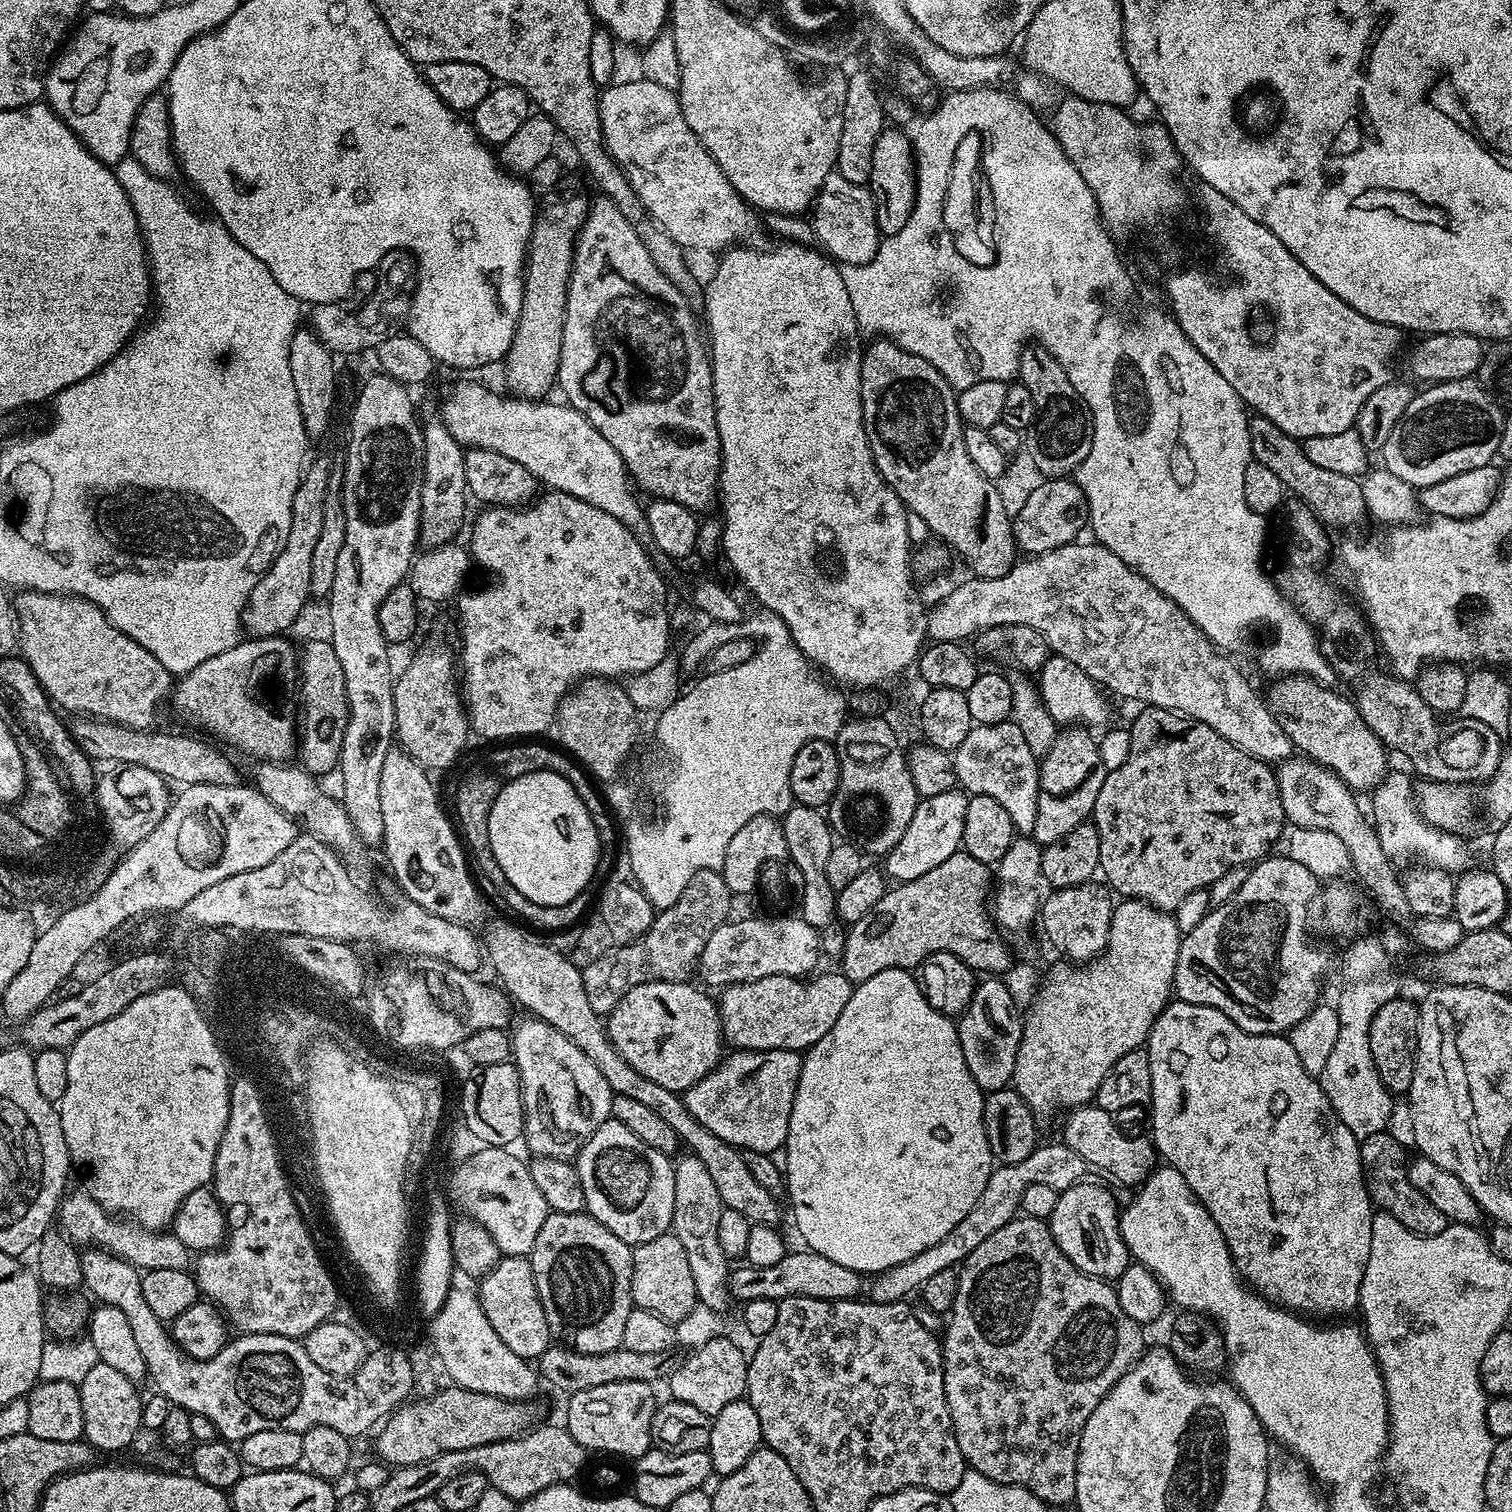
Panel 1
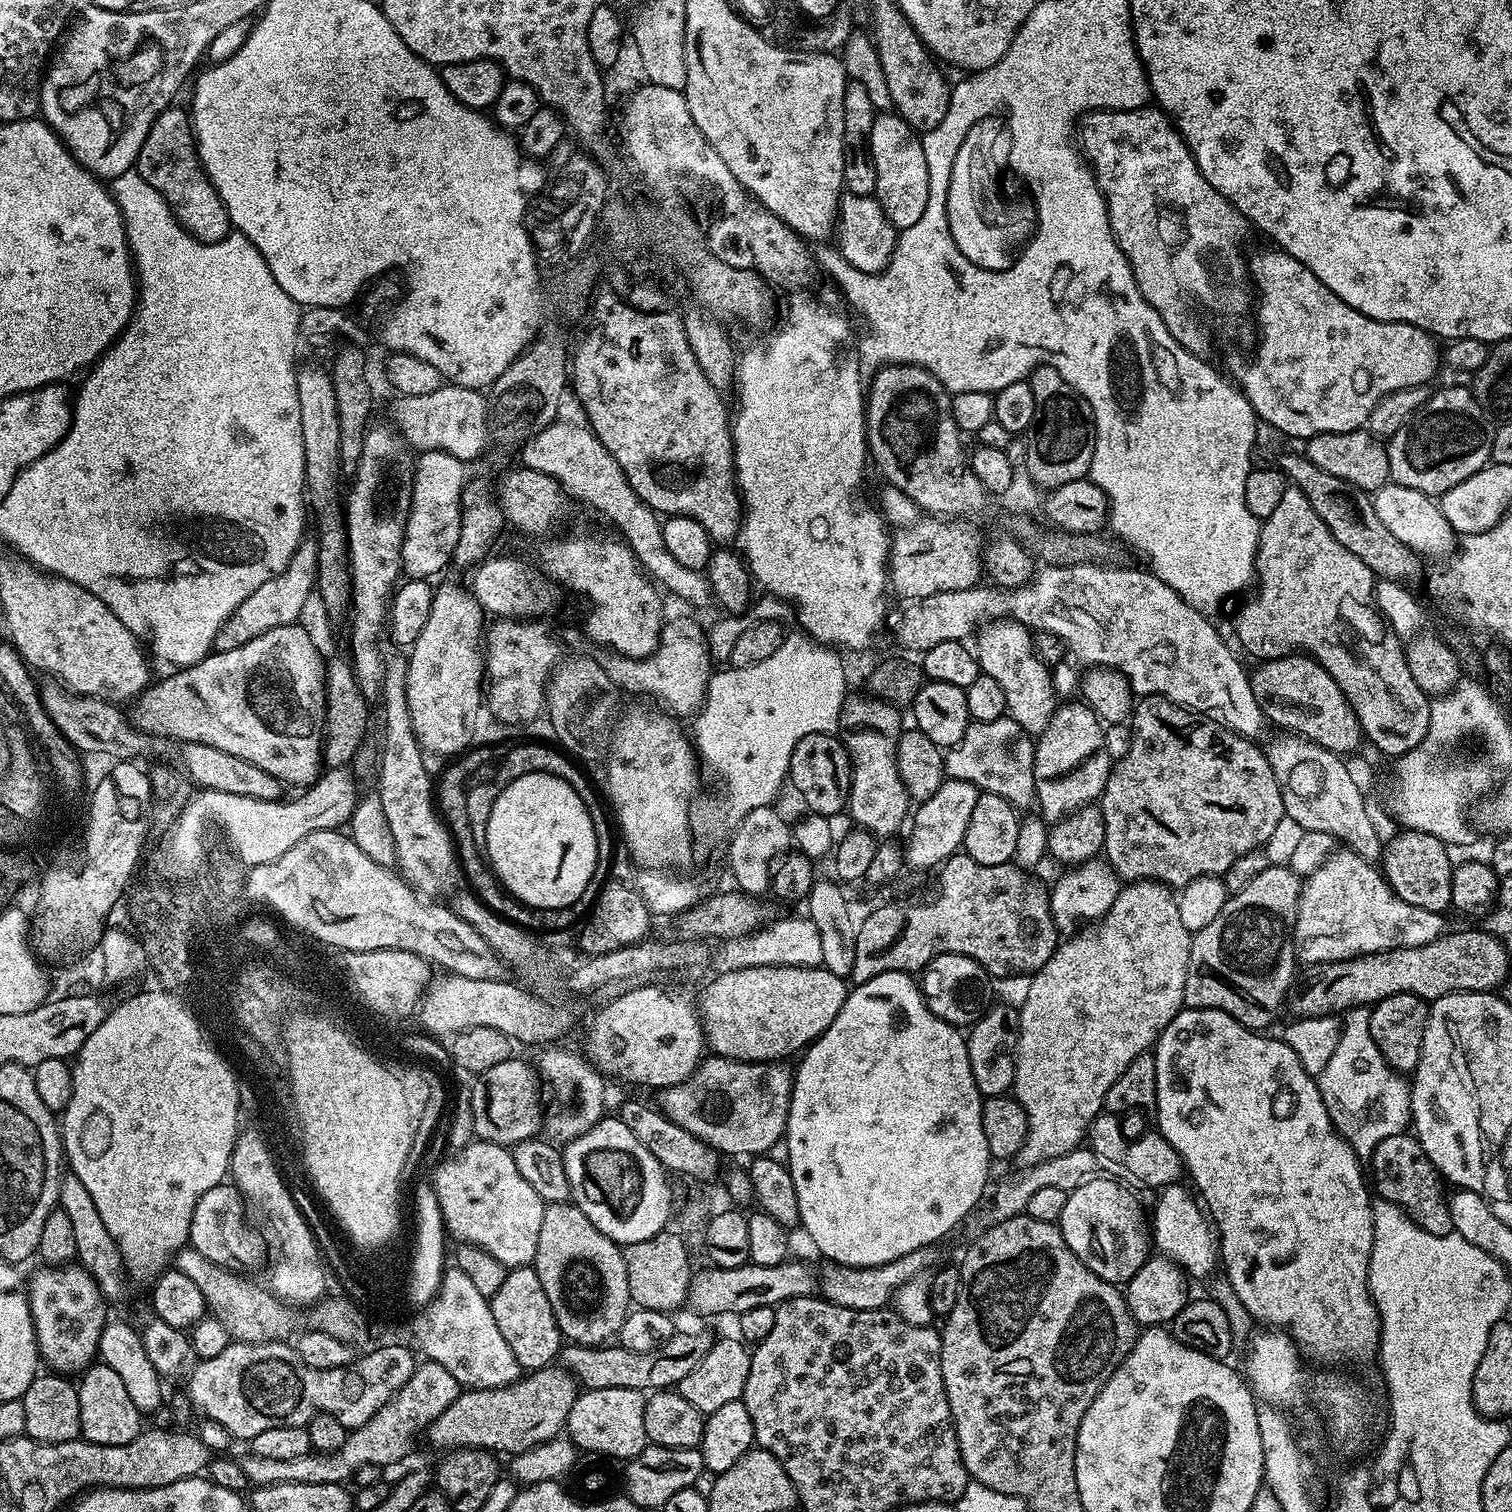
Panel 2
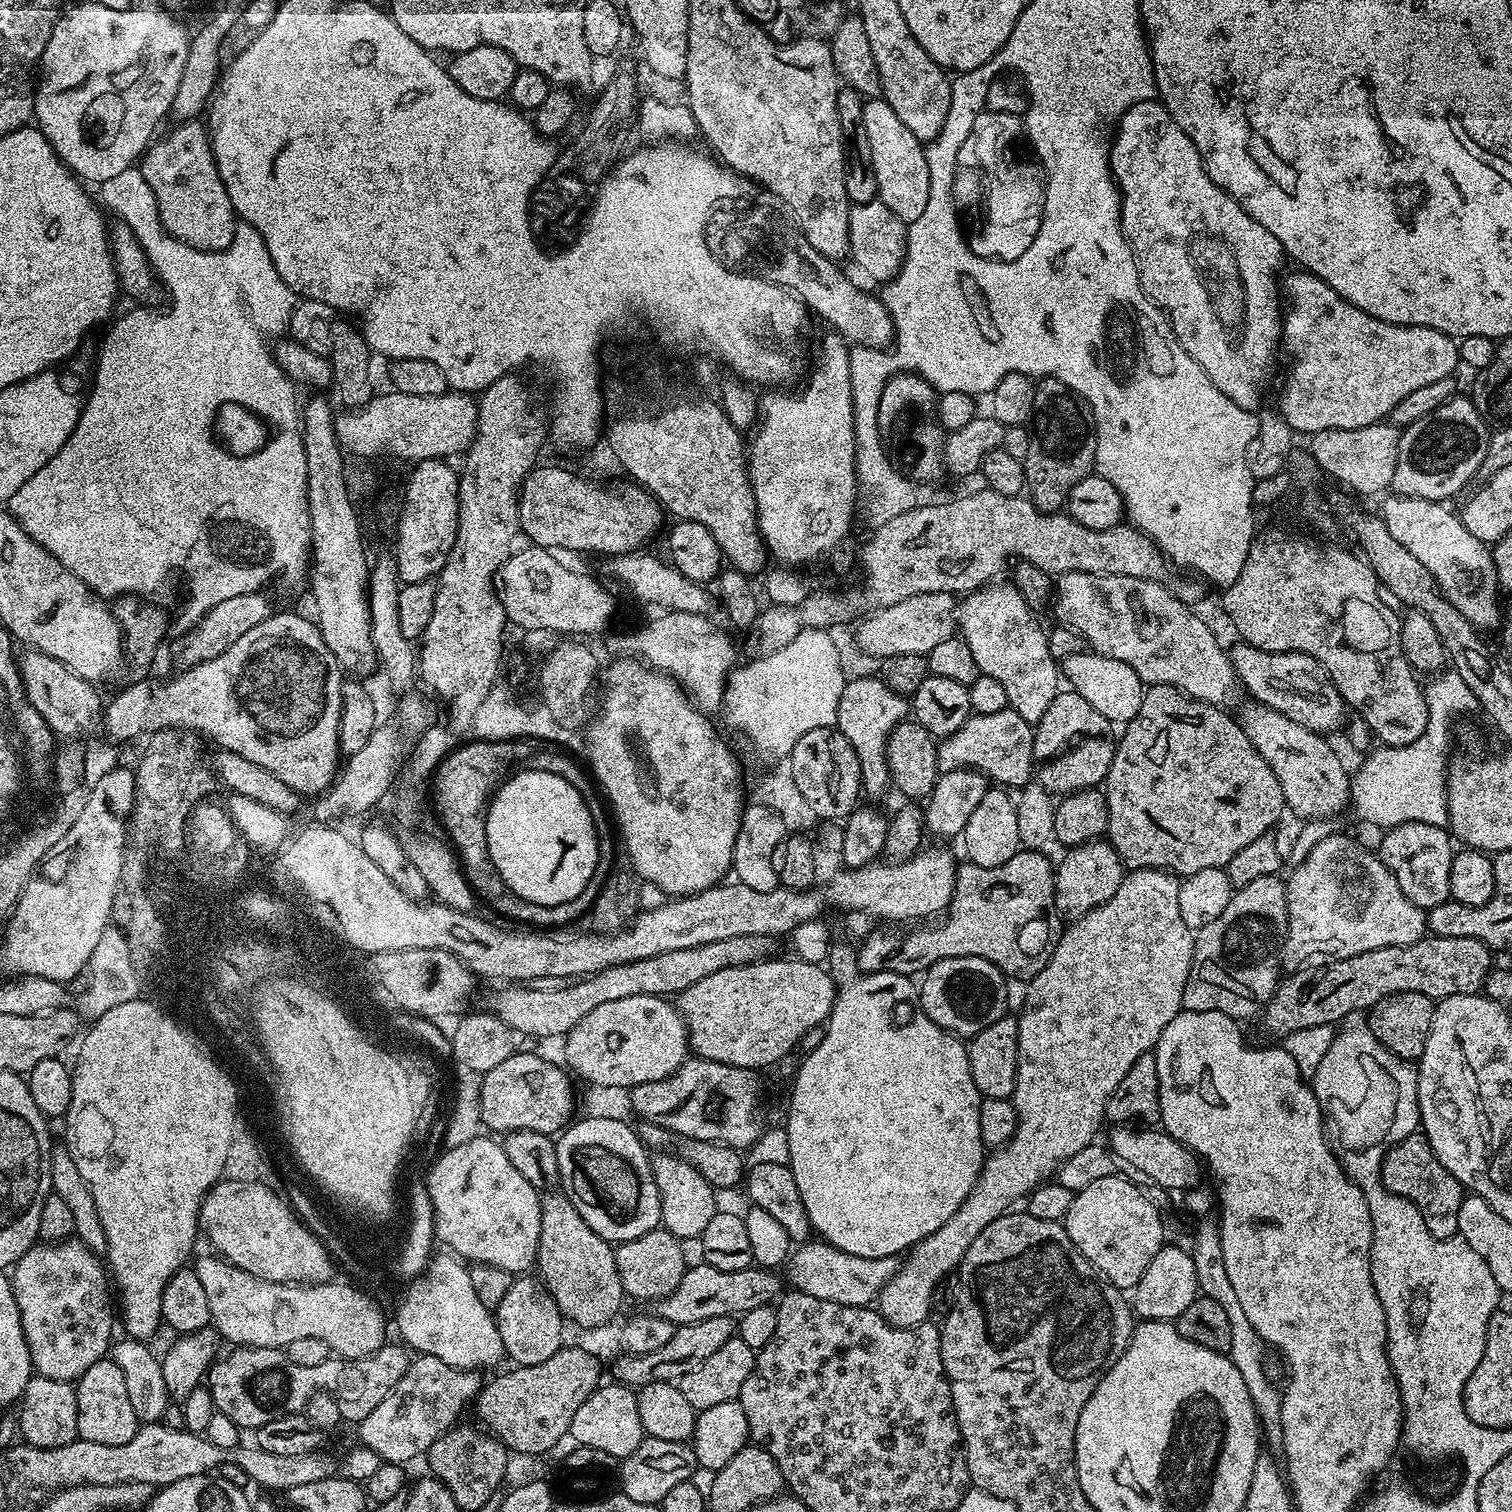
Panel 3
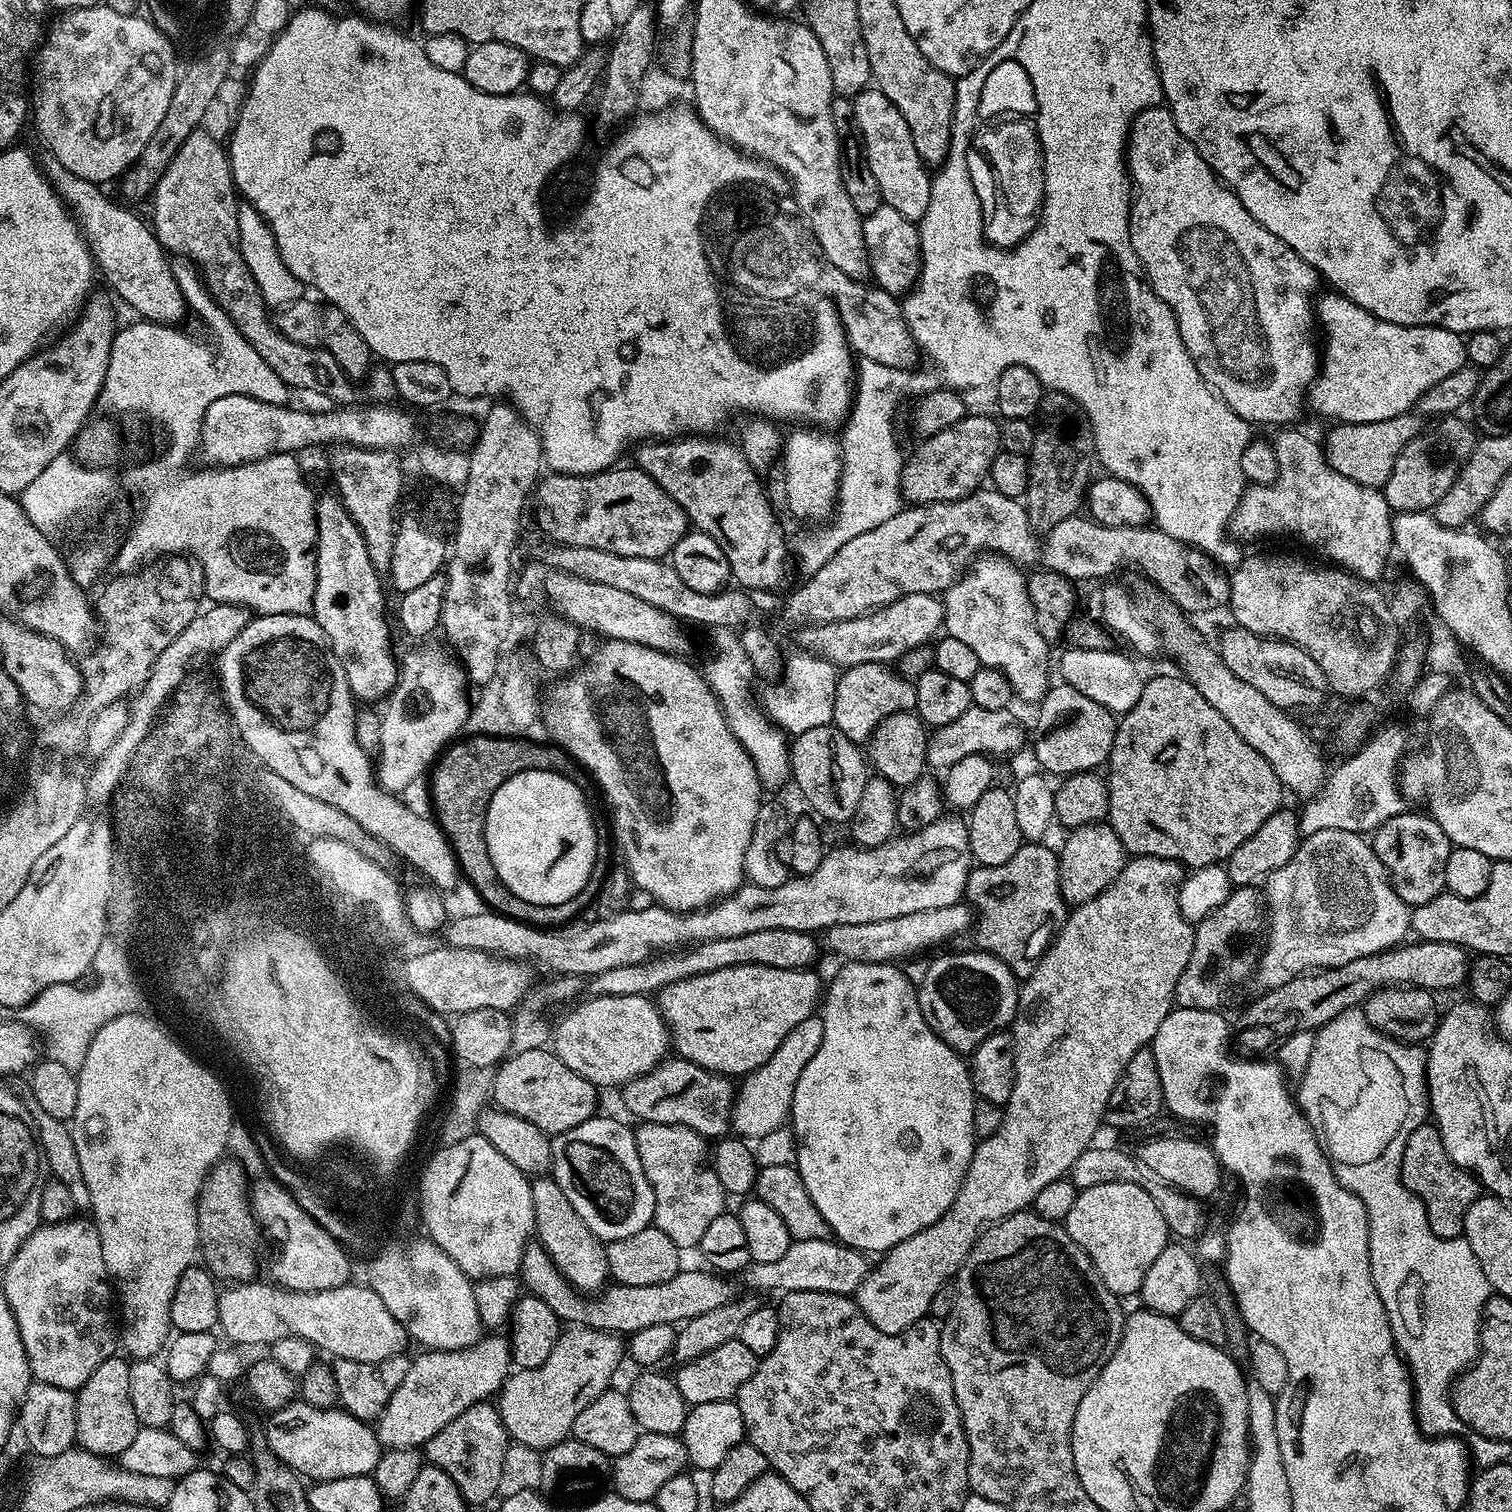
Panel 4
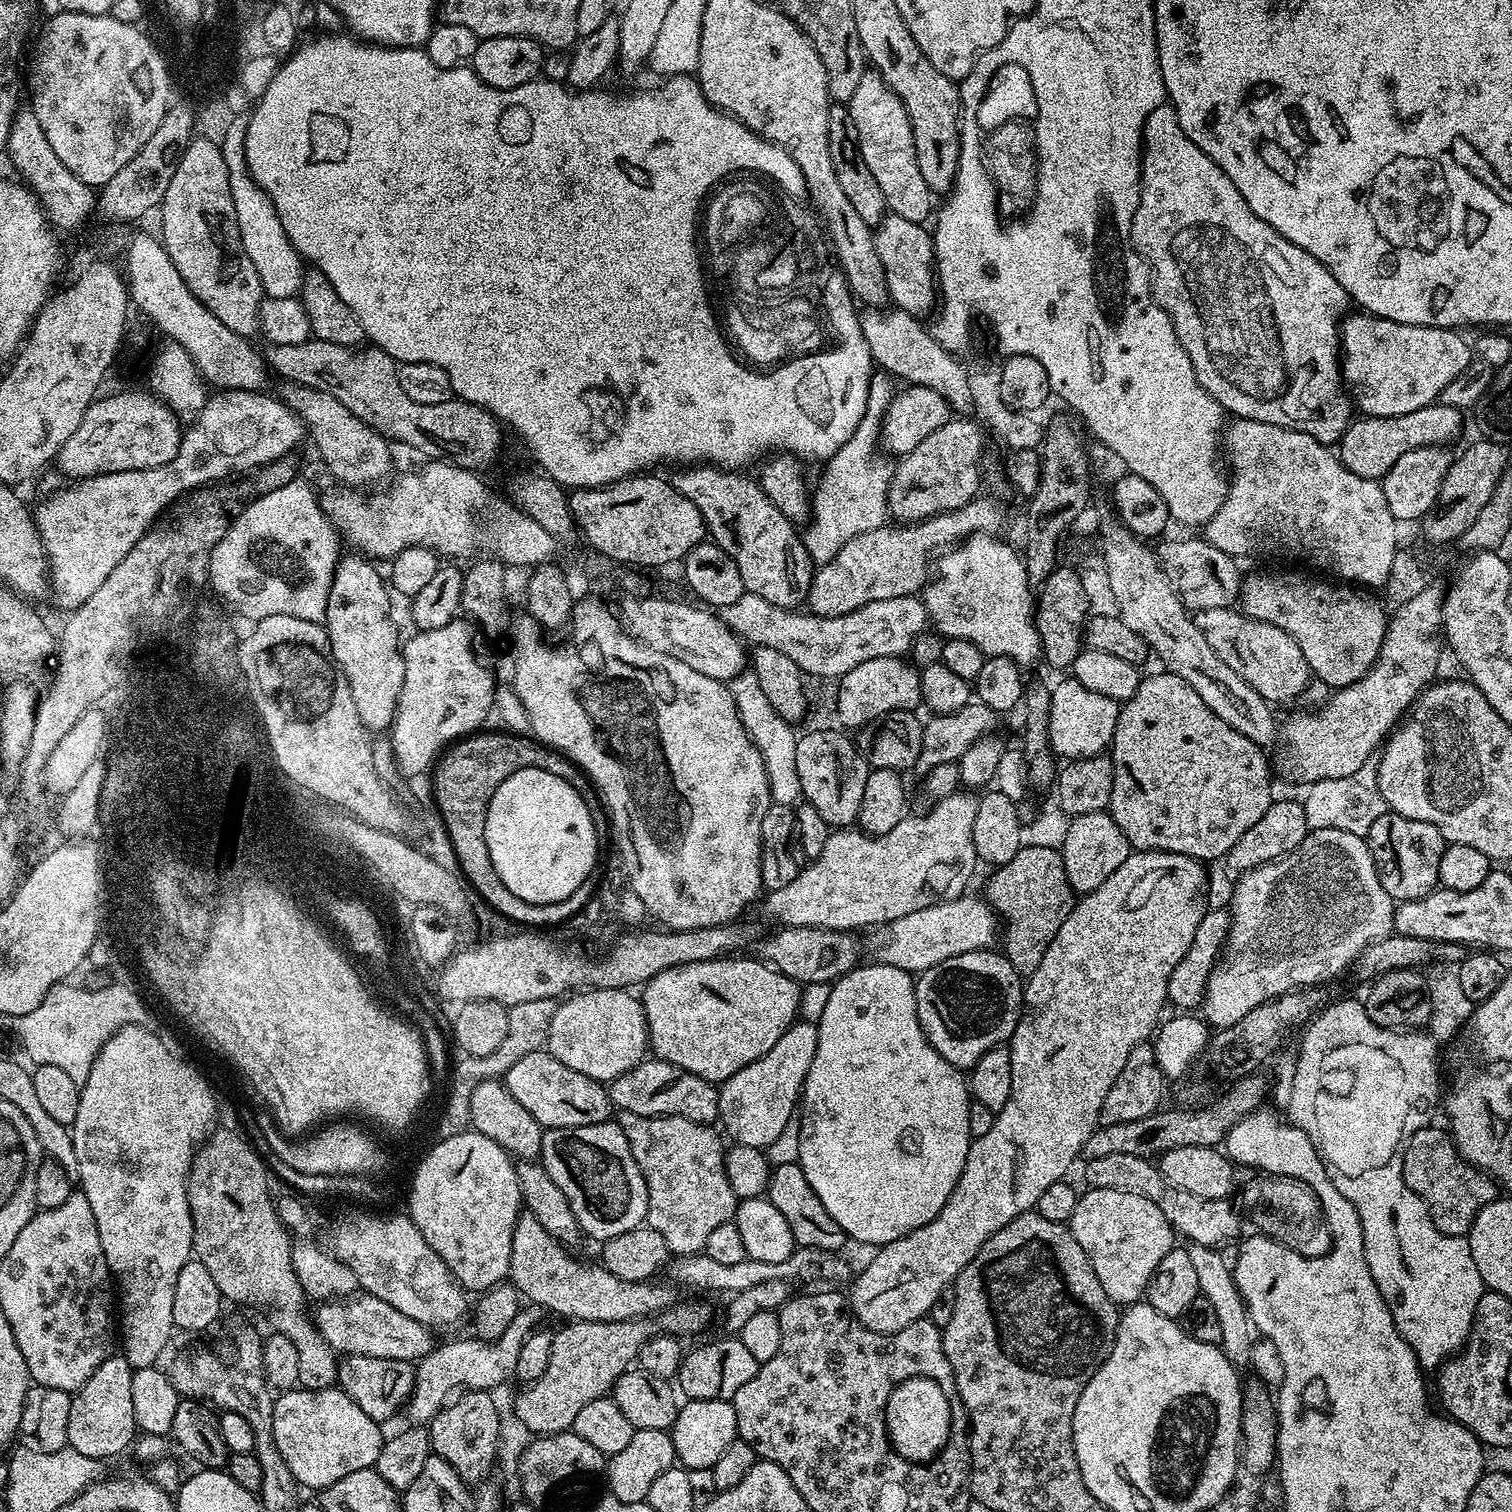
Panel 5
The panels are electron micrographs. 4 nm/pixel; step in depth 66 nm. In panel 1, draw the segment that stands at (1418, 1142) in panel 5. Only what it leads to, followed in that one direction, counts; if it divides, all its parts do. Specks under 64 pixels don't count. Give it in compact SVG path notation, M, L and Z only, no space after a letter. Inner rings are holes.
M1385 1130L1378 1134L1370 1134L1360 1140L1360 1157L1362 1158L1362 1170L1364 1171L1364 1185L1368 1188L1368 1197L1379 1211L1388 1212L1406 1230L1410 1230L1419 1236L1437 1236L1446 1230L1449 1220L1426 1198L1424 1193L1414 1190L1408 1177L1409 1157L1404 1156L1404 1148L1391 1136L1391 1131Z

